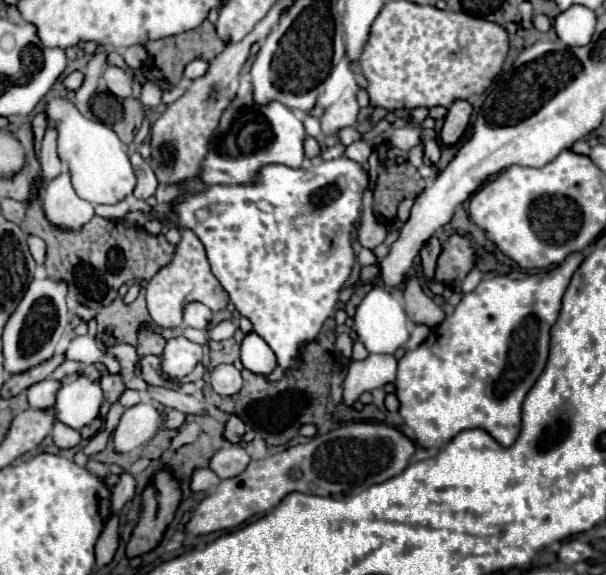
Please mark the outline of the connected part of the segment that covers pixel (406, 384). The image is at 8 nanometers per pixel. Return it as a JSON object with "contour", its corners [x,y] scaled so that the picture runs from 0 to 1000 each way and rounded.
{"contour":[[[964,440],[937,443],[924,464],[875,478],[865,485],[812,482],[762,517],[746,548],[713,572],[706,590],[657,628],[653,687],[660,694],[660,722],[673,743],[683,746],[686,767],[696,777],[729,777],[766,746],[802,746],[825,774],[842,777],[858,757],[858,711],[868,683],[891,656],[908,597],[908,569],[921,555],[927,513],[960,457]]]}

